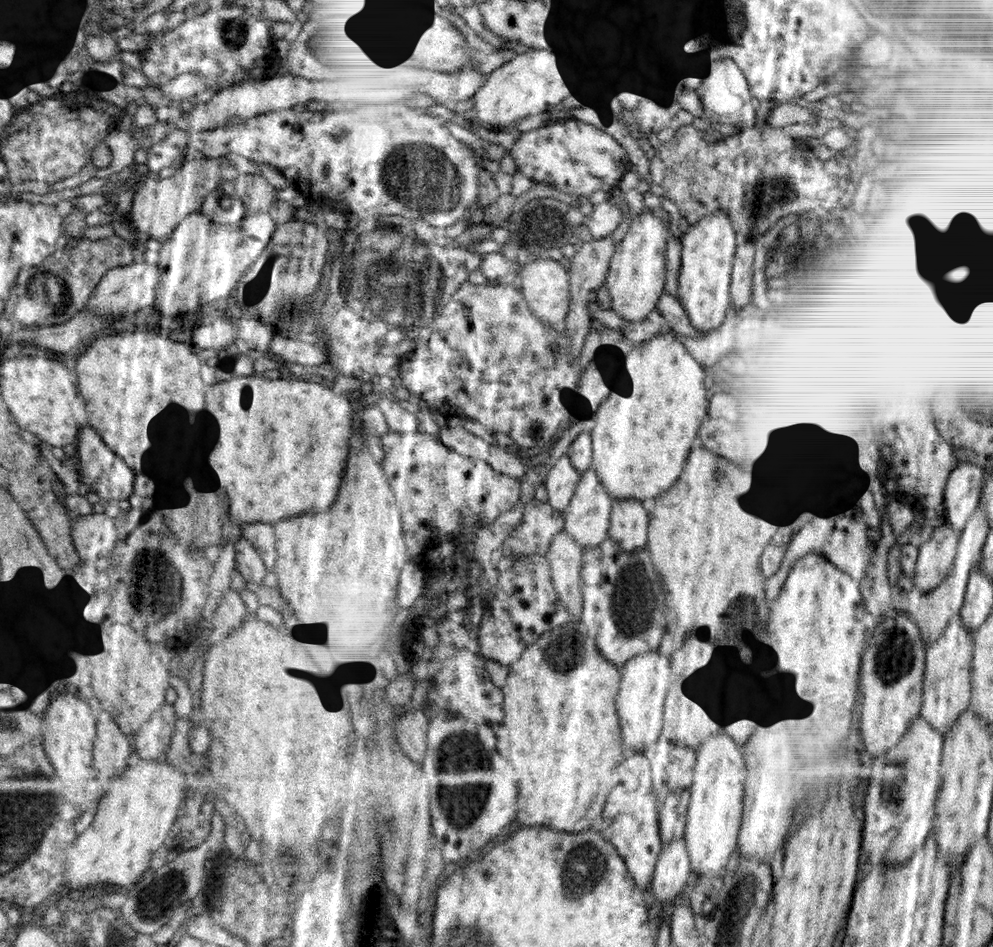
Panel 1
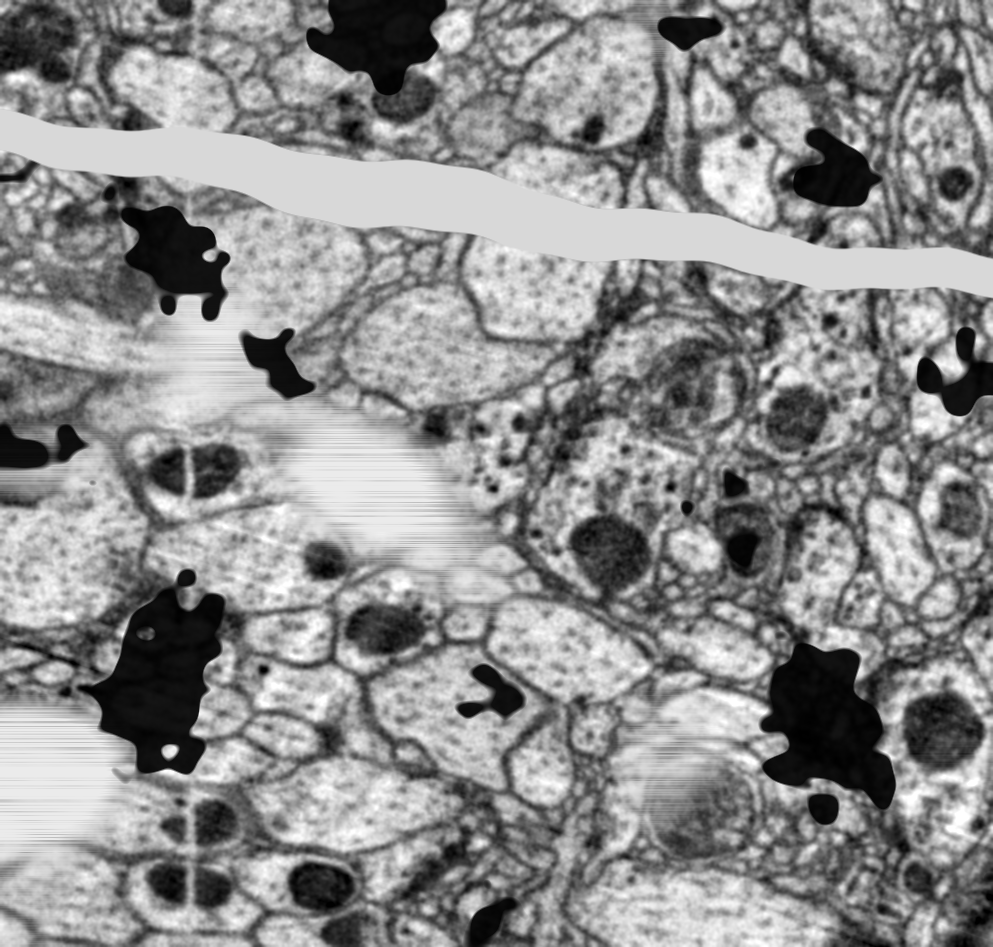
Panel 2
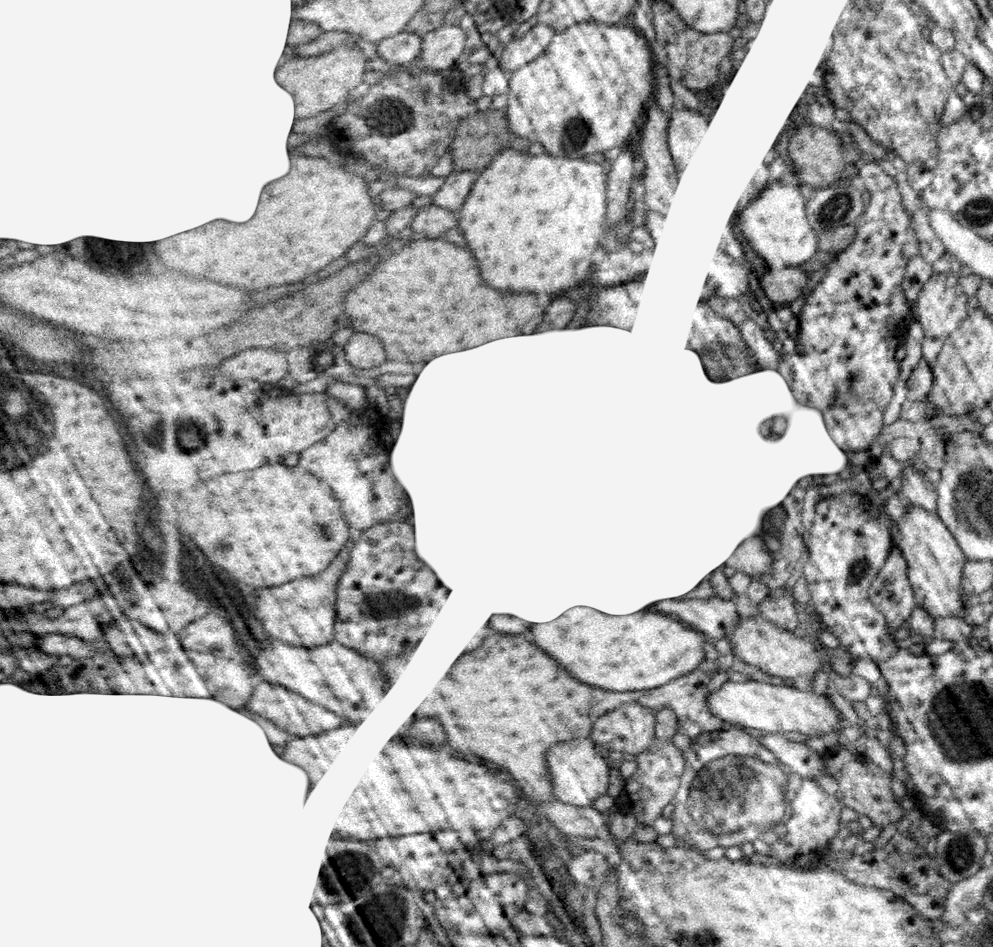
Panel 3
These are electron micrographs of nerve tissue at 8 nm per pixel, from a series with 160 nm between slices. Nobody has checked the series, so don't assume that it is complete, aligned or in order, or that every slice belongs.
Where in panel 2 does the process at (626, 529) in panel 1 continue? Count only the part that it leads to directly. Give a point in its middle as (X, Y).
(467, 623)

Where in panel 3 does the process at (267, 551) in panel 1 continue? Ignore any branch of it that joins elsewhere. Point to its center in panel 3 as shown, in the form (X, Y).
(458, 186)

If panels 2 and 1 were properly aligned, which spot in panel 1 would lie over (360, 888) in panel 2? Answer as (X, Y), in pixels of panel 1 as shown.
(896, 601)

